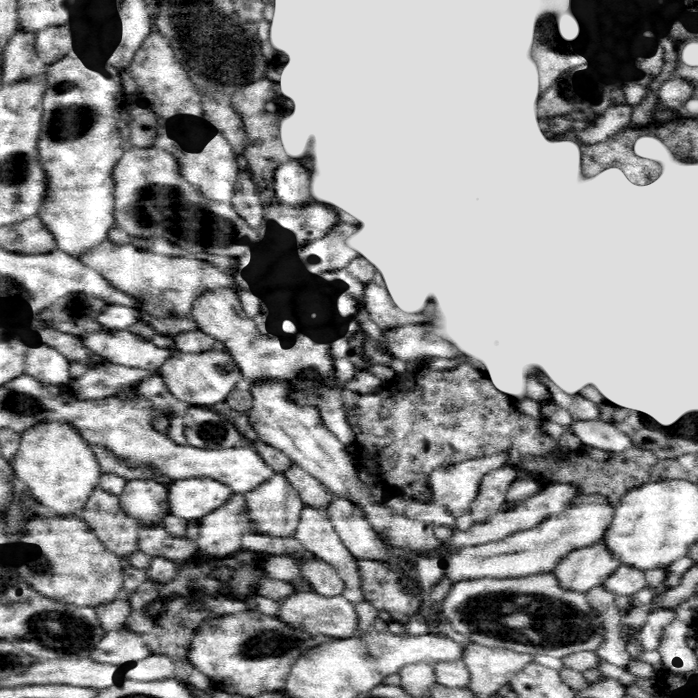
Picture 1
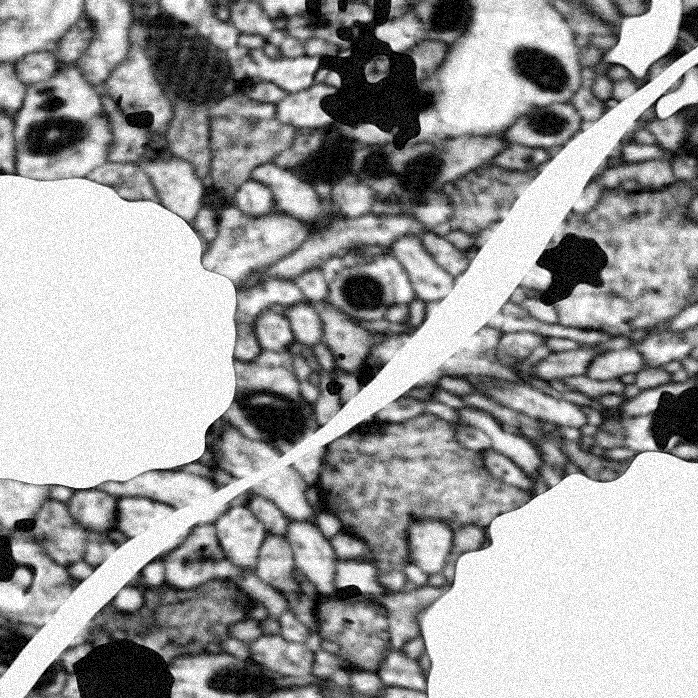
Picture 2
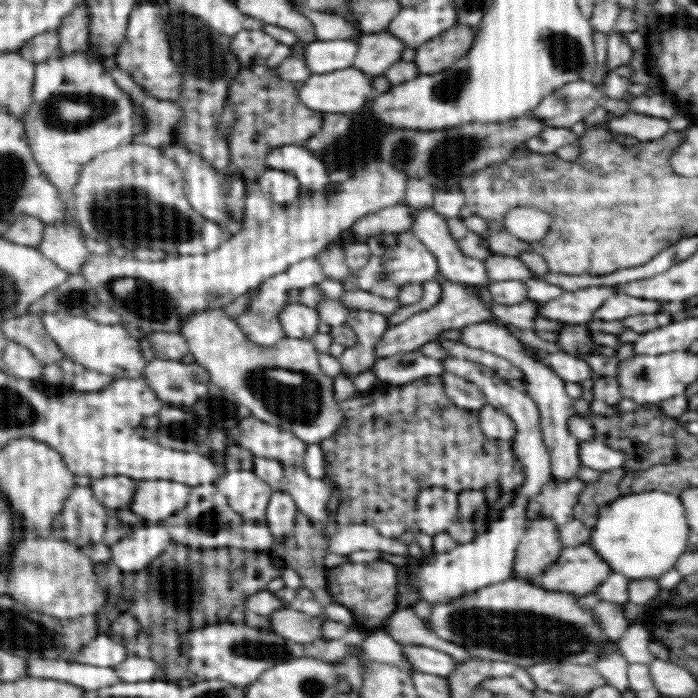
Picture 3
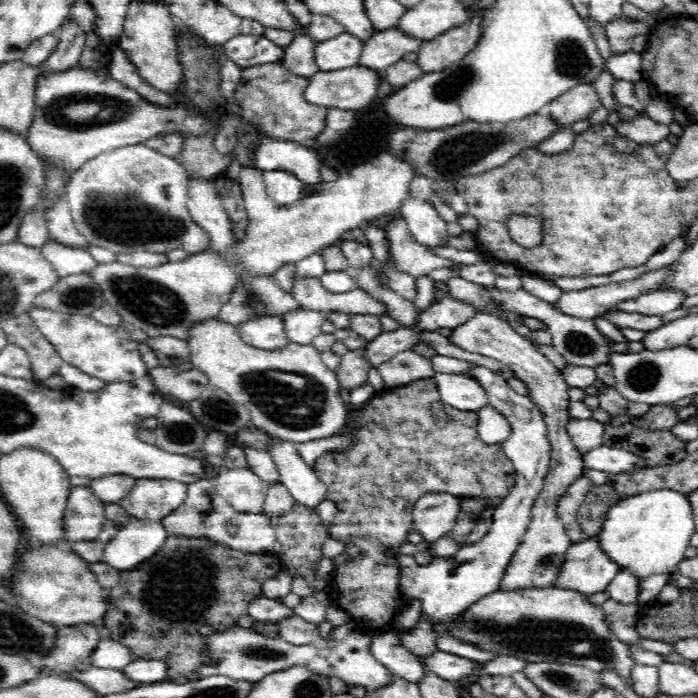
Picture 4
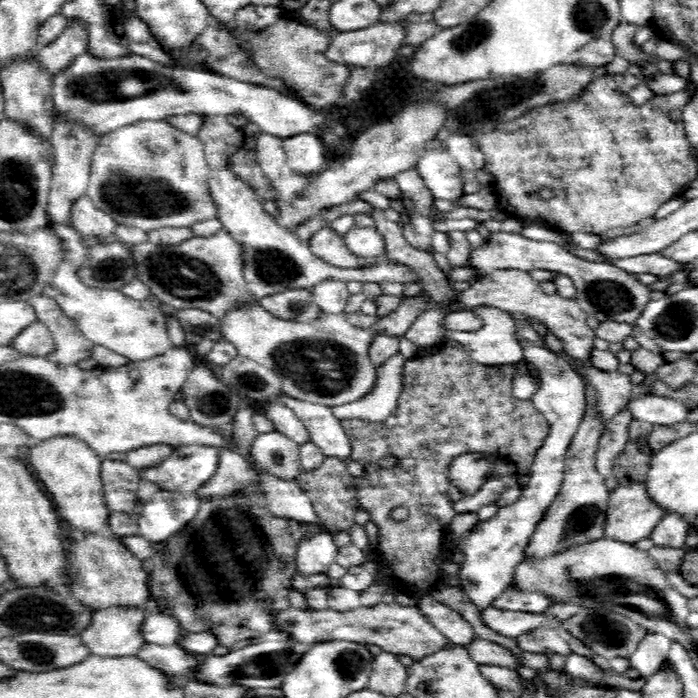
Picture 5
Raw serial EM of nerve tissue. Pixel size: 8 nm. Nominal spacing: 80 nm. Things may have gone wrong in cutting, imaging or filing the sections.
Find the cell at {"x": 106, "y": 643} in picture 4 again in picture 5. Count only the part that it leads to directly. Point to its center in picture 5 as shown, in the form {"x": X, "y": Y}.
{"x": 162, "y": 630}

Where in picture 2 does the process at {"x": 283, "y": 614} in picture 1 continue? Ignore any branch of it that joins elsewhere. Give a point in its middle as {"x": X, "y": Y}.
{"x": 294, "y": 658}

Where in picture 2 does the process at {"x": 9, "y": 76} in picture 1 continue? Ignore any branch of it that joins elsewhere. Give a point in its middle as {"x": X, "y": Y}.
{"x": 0, "y": 87}

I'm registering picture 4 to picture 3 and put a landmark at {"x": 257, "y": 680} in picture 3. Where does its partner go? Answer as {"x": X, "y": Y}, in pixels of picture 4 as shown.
{"x": 257, "y": 680}

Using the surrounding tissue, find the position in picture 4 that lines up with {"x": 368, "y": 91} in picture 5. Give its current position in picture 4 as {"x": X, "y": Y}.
{"x": 352, "y": 130}

